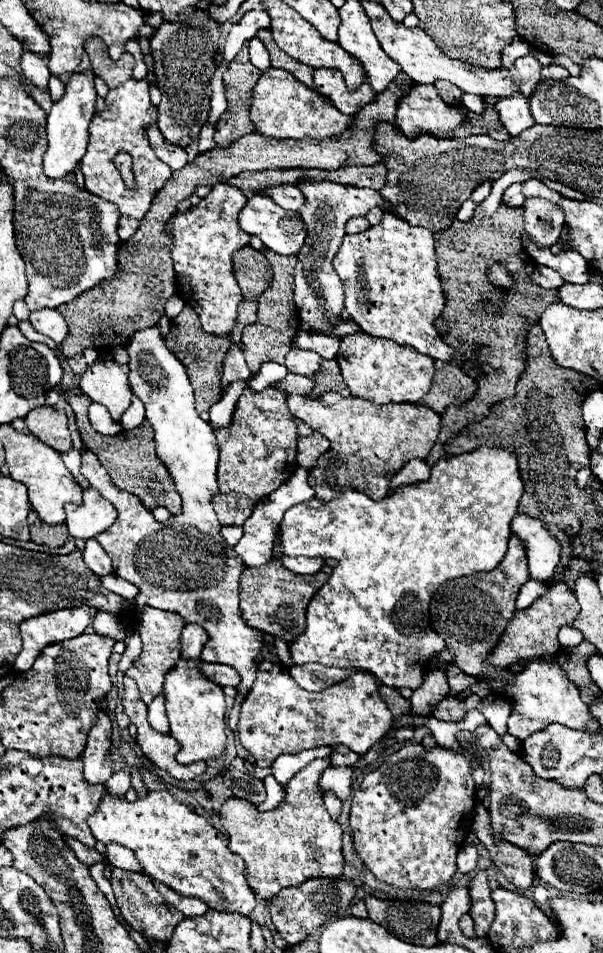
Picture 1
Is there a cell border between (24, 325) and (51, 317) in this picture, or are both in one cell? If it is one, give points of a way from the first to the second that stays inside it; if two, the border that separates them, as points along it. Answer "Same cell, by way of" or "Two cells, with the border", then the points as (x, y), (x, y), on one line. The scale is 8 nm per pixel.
Two cells, with the border (29, 319), (32, 327), (38, 333), (50, 337), (58, 346)

